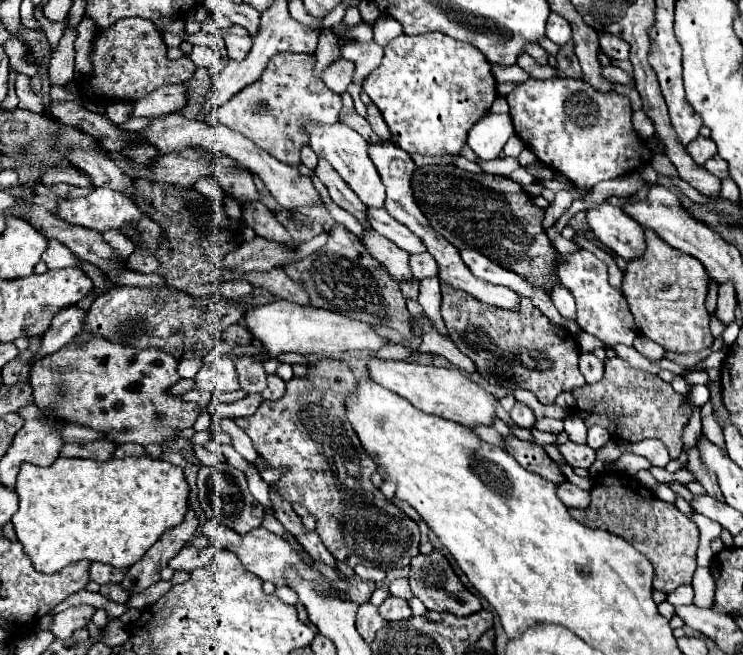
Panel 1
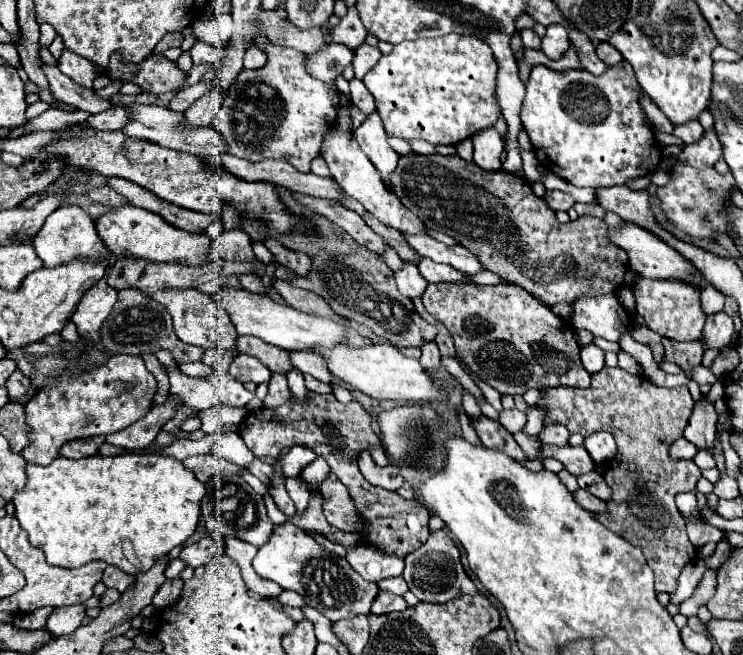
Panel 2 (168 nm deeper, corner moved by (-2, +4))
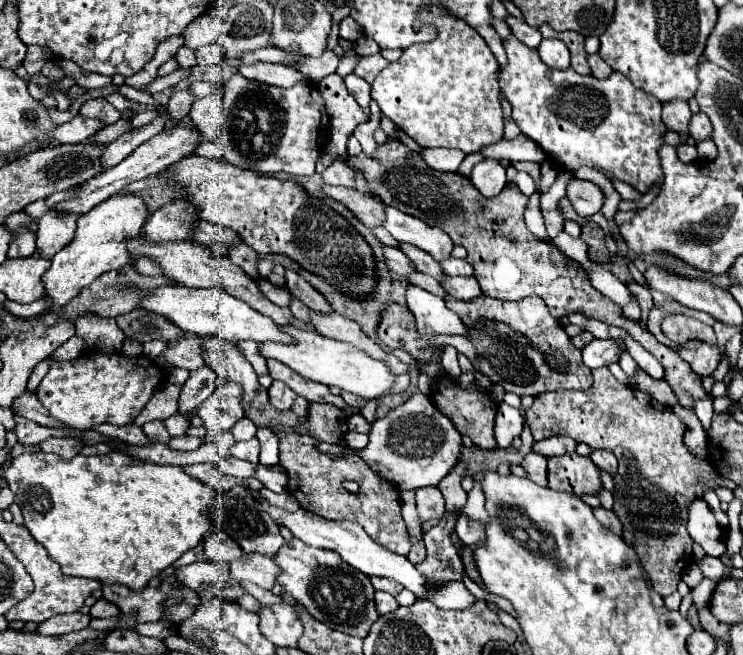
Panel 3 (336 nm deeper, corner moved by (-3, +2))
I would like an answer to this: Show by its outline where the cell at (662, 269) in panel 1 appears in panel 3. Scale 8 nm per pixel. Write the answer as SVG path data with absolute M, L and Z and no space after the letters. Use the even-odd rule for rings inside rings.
M663 315L661 329L665 337L669 337L675 343L685 343L691 339L701 339L707 343L717 343L715 341L715 331L701 321L687 317L687 315Z

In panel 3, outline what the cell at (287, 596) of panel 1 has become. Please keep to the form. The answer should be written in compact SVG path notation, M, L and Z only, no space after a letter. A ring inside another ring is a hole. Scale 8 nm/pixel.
M249 553L241 555L237 561L229 563L231 577L237 581L251 581L263 589L273 589L275 577L277 577L277 565L273 563L271 557Z

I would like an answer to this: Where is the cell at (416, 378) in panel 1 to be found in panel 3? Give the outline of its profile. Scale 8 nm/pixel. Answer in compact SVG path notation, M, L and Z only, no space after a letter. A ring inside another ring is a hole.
M283 325L281 329L285 333L293 335L297 343L295 345L263 343L263 345L259 345L259 351L265 359L269 359L269 357L277 359L315 383L337 385L339 389L355 393L363 399L379 399L381 395L385 395L393 389L397 375L393 375L393 371L389 369L389 365L385 361L369 357L367 353L361 353L361 349L353 349L353 345L345 345L341 341L323 337L319 333L313 333L313 331L303 331L303 329L297 329L291 325Z

